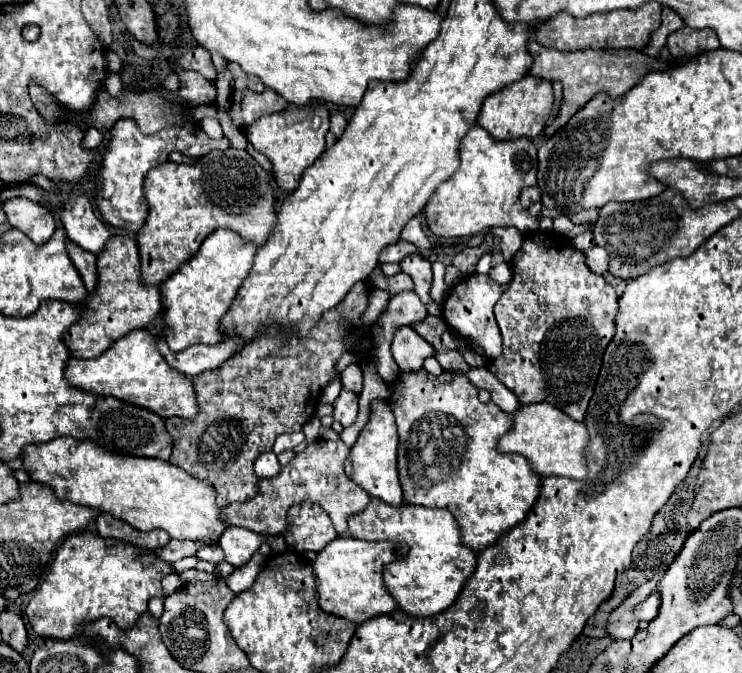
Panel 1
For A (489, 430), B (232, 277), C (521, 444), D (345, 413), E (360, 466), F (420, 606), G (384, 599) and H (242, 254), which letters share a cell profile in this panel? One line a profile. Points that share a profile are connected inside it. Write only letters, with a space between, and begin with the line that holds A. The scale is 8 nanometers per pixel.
A
B H
C
D
E
F
G

